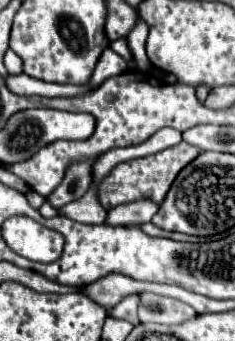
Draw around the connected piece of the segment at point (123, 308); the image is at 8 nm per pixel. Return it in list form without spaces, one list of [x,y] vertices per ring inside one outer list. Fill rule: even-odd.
[[[128,295],[128,297],[124,297],[124,301],[120,301],[114,309],[110,309],[108,317],[124,319],[124,321],[130,321],[130,323],[132,323],[132,309],[136,309],[136,305],[138,305],[138,297],[136,297],[136,295]]]

